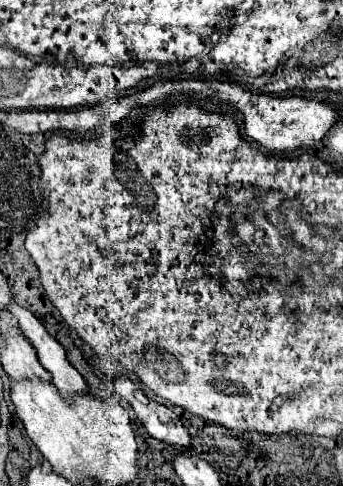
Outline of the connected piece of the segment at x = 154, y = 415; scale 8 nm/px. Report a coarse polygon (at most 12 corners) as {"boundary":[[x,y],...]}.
{"boundary":[[127,377],[115,389],[147,433],[187,449],[191,435],[173,409],[147,399]]}

